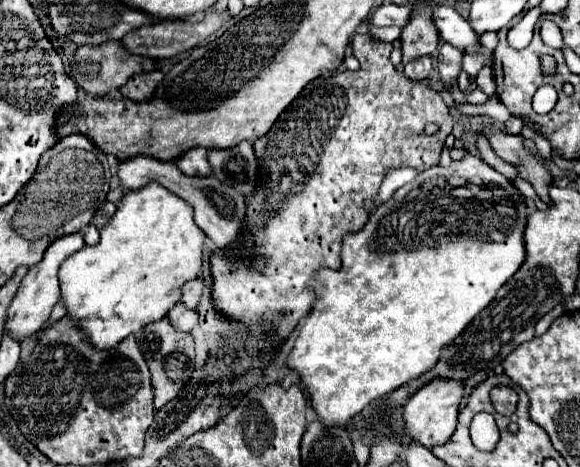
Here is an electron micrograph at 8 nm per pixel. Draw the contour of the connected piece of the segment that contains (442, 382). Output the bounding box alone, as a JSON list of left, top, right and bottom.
[403,379,465,447]

